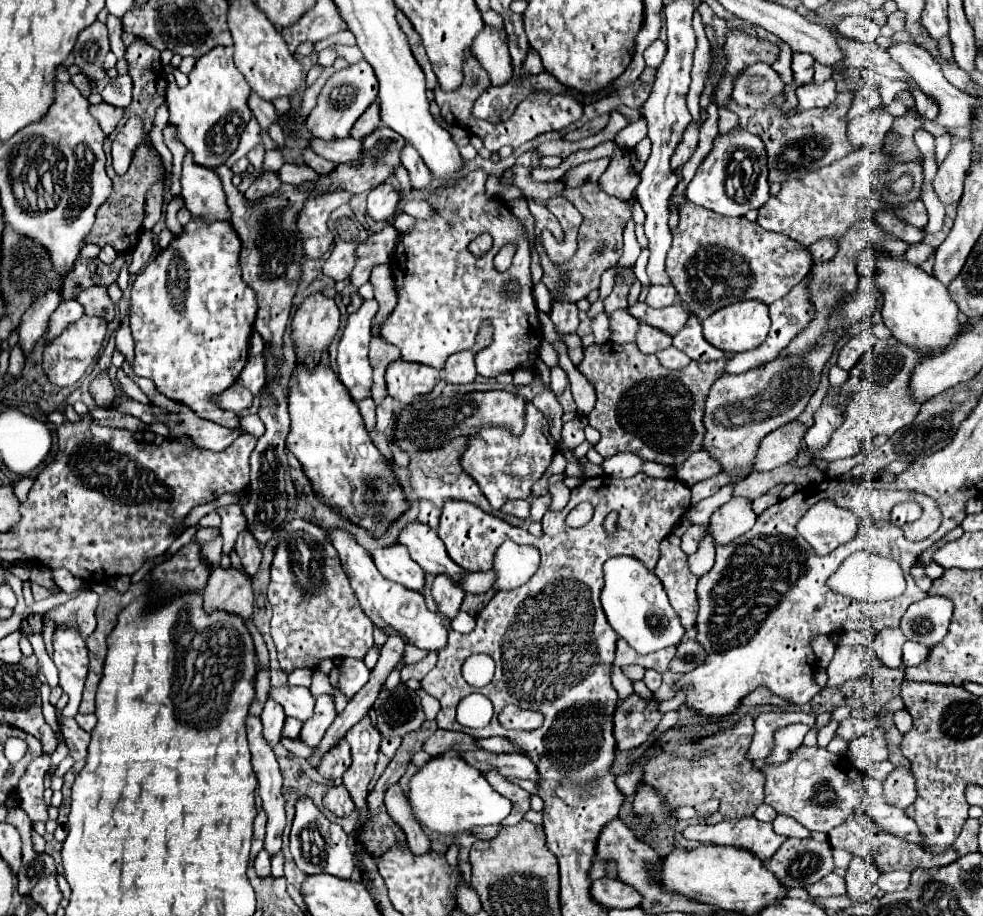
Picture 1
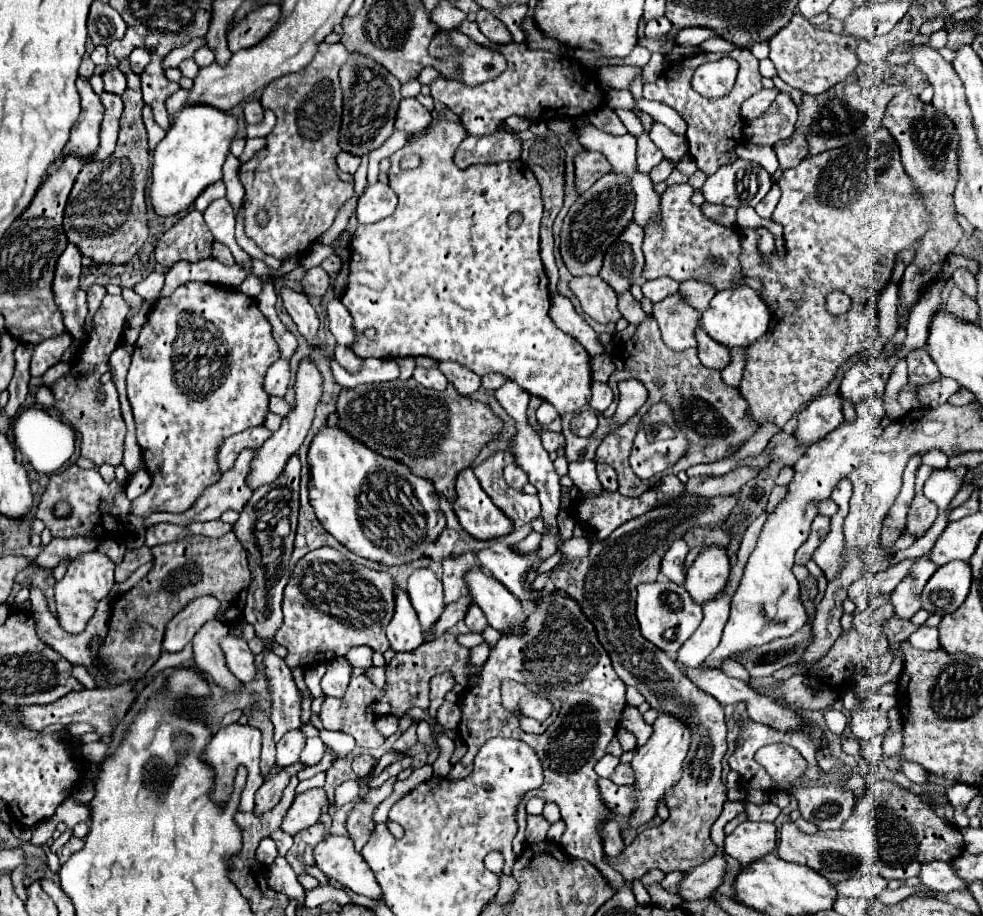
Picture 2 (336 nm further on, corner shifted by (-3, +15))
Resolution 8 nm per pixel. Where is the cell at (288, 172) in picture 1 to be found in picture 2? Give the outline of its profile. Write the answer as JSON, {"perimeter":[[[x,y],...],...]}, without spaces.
{"perimeter":[[[316,266],[316,268],[310,268],[302,280],[302,292],[308,294],[308,296],[324,296],[326,290],[330,288],[332,284],[332,278],[330,274],[322,268],[322,266]]]}

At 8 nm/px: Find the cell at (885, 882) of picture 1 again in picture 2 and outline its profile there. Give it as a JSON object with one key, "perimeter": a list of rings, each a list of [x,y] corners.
{"perimeter":[[[948,862],[922,864],[918,878],[920,878],[922,886],[936,890],[936,892],[954,892],[954,890],[964,888],[964,882],[954,874],[954,870],[950,868]]]}

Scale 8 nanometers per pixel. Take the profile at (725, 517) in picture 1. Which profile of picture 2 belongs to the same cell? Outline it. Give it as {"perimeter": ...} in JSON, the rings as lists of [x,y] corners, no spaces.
{"perimeter":[[[716,544],[710,548],[702,548],[700,556],[696,556],[696,560],[686,572],[684,588],[692,594],[694,602],[702,604],[706,600],[712,600],[714,594],[726,586],[728,576],[728,550]]]}

